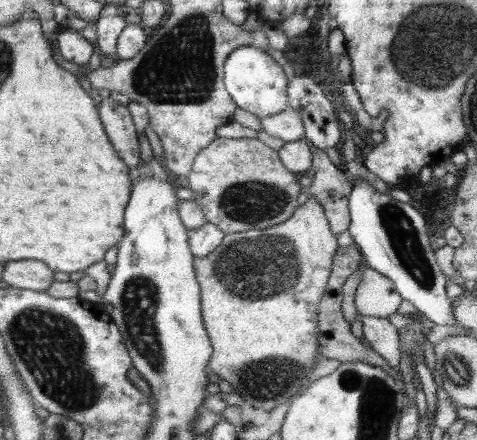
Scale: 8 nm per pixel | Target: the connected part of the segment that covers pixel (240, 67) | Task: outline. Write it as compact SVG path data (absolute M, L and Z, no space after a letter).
M240 46L228 54L223 67L226 92L240 109L258 118L276 115L288 107L285 71L266 51L254 46Z

